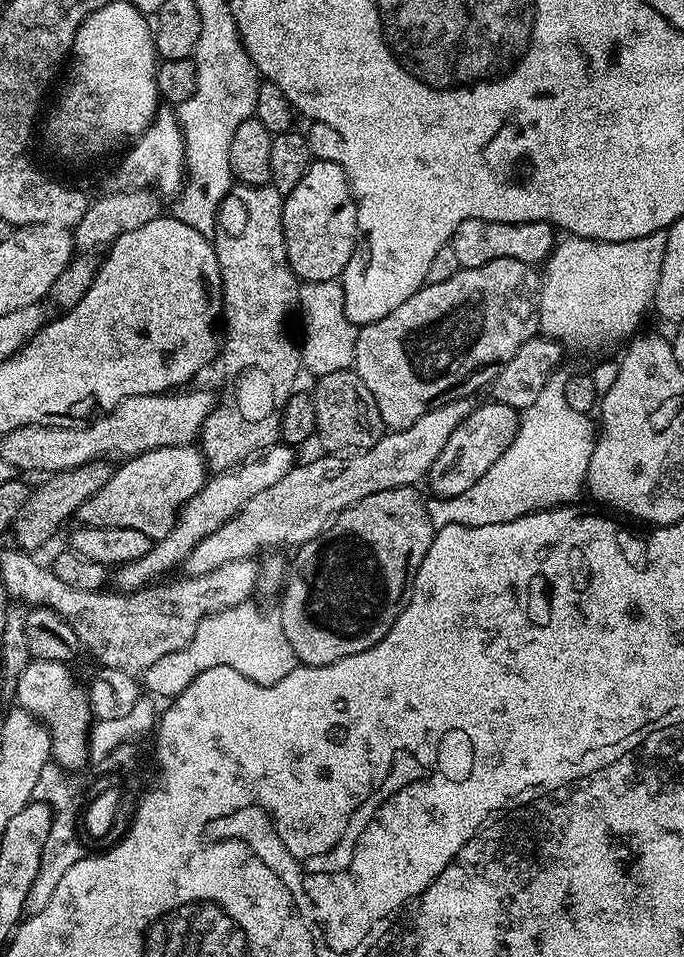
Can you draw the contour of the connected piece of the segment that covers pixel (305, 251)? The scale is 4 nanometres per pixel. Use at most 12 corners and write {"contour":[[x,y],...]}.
{"contour":[[313,159],[284,198],[297,280],[343,277],[358,243],[343,164]]}

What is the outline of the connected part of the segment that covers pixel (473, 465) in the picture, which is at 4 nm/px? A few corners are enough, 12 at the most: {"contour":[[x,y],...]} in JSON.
{"contour":[[487,402],[450,434],[427,483],[462,494],[506,454],[520,412]]}

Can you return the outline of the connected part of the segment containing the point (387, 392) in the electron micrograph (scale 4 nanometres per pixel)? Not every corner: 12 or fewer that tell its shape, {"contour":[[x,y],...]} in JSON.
{"contour":[[498,258],[356,334],[385,429],[487,389],[540,332],[540,277]]}

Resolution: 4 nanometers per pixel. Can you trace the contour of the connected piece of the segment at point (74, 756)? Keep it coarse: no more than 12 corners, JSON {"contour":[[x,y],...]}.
{"contour":[[32,660],[15,703],[65,770],[89,763],[92,707],[62,662]]}

